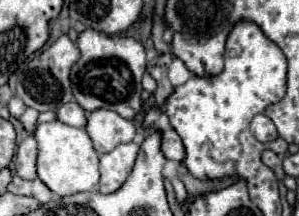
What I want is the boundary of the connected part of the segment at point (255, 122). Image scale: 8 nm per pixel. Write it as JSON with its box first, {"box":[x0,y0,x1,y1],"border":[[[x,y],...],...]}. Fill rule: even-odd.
{"box":[251,114,277,142],"border":[[[257,114],[251,120],[251,132],[259,142],[273,142],[277,138],[277,128],[265,114]]]}

